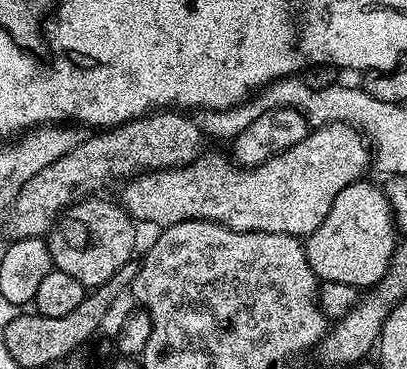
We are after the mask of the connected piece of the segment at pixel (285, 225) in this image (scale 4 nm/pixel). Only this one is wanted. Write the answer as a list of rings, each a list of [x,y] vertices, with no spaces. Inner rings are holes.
[[[334,121],[326,125],[326,127],[318,127],[310,130],[309,135],[303,141],[299,141],[299,145],[291,145],[291,149],[287,149],[283,153],[271,157],[267,162],[260,163],[257,167],[238,167],[230,162],[226,156],[225,159],[221,155],[202,153],[192,163],[187,163],[184,167],[169,167],[165,171],[142,173],[128,180],[122,186],[125,188],[121,191],[121,199],[119,198],[120,206],[130,219],[134,221],[146,219],[149,223],[158,223],[158,228],[161,229],[170,227],[173,223],[181,223],[184,219],[208,219],[210,223],[221,223],[224,227],[230,227],[232,231],[262,231],[263,233],[283,233],[284,235],[308,237],[312,231],[319,229],[319,225],[323,225],[323,217],[327,217],[327,213],[333,208],[335,197],[339,197],[339,193],[343,193],[343,189],[347,185],[358,182],[364,176],[361,174],[369,167],[371,147],[367,142],[366,136],[358,128],[351,127],[344,121]]]

